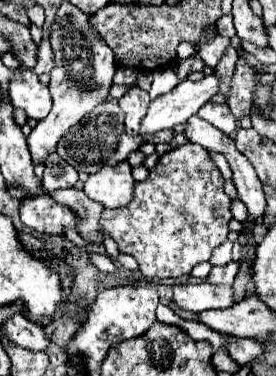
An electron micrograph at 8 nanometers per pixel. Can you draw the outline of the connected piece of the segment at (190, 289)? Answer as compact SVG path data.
M209 282L201 284L177 284L173 286L173 302L181 310L203 312L209 308L227 308L233 306L233 288L231 286L211 286Z

